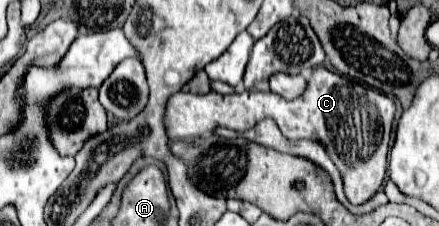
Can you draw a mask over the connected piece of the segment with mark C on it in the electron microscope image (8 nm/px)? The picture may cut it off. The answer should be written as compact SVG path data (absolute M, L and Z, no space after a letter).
M323 66L313 70L307 90L295 100L283 100L273 92L257 90L229 96L221 96L217 92L209 92L203 96L191 92L171 94L165 108L165 132L171 140L197 138L213 132L217 126L243 132L253 128L259 120L267 116L275 118L285 138L313 138L325 146L329 158L341 172L343 190L351 204L363 204L373 194L377 194L387 172L389 140L395 124L395 102L385 94L363 88L361 84Z

